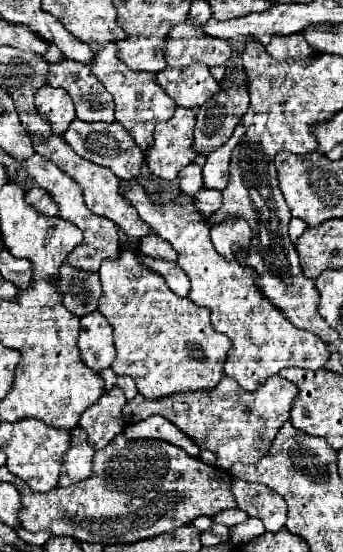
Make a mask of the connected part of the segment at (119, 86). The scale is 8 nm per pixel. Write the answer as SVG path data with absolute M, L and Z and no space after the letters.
M107 44L93 56L93 60L87 66L101 80L105 90L111 92L111 96L115 96L113 98L115 100L115 120L133 136L133 140L145 152L147 144L151 144L151 132L153 132L155 124L163 122L163 120L169 120L177 106L175 106L175 100L171 100L171 96L155 80L155 72L131 70L119 58L117 52L119 50L117 50L115 44Z

